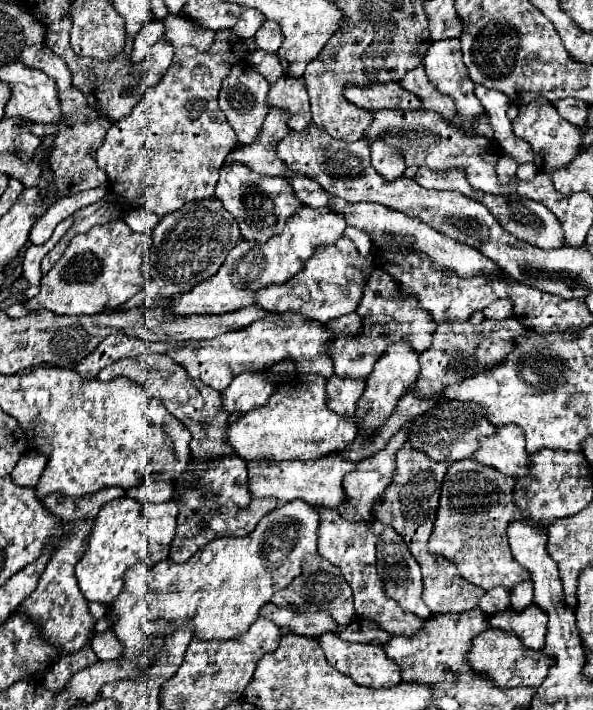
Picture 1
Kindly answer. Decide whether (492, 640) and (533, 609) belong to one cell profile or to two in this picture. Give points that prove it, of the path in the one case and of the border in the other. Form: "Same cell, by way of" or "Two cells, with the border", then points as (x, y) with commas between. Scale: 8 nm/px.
Two cells, with the border (488, 627), (512, 632), (524, 642), (524, 647), (529, 647), (536, 651), (542, 650)

